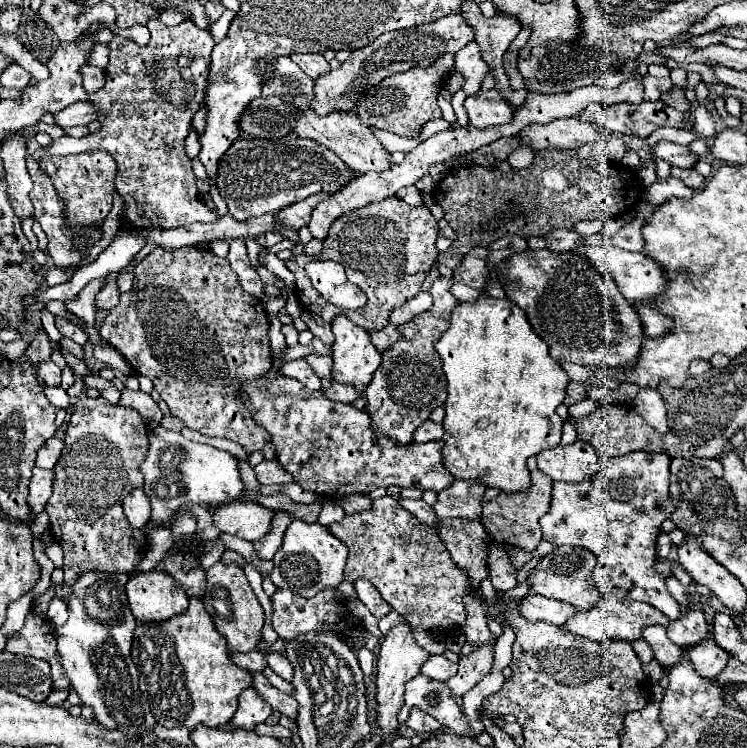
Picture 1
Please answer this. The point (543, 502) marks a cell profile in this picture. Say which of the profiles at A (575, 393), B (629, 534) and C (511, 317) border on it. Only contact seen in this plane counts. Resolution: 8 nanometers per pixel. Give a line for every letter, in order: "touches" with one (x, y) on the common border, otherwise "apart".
A: apart
B: touches (547, 512)
C: touches (521, 490)

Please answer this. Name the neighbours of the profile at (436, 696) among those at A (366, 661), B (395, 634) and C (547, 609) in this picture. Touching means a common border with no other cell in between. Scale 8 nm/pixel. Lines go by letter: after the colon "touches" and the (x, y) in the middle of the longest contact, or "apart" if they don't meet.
A: apart
B: touches (404, 687)
C: apart

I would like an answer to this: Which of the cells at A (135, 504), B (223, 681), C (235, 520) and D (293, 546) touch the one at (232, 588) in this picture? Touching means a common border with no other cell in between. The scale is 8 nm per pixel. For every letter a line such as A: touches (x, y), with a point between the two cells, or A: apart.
A: apart
B: touches (214, 625)
C: apart
D: apart

